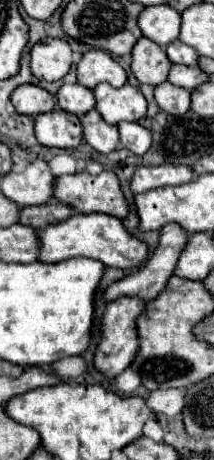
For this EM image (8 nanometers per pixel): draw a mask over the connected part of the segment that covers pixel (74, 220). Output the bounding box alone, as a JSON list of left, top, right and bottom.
[39,212,149,268]

